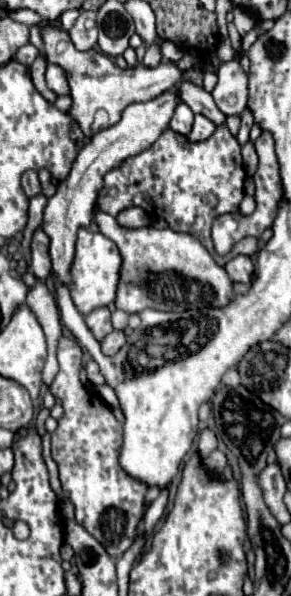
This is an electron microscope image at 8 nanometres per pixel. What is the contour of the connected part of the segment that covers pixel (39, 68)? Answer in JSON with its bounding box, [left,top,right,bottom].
[32,52,56,102]

